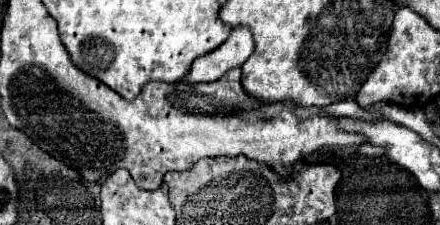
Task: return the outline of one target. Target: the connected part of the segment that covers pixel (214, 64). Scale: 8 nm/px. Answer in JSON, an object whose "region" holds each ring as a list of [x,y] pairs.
{"region":[[[246,27],[236,29],[232,31],[230,39],[222,43],[218,49],[194,59],[184,81],[190,85],[218,81],[230,69],[240,67],[252,55],[252,51],[254,51],[254,41],[250,31]]]}

